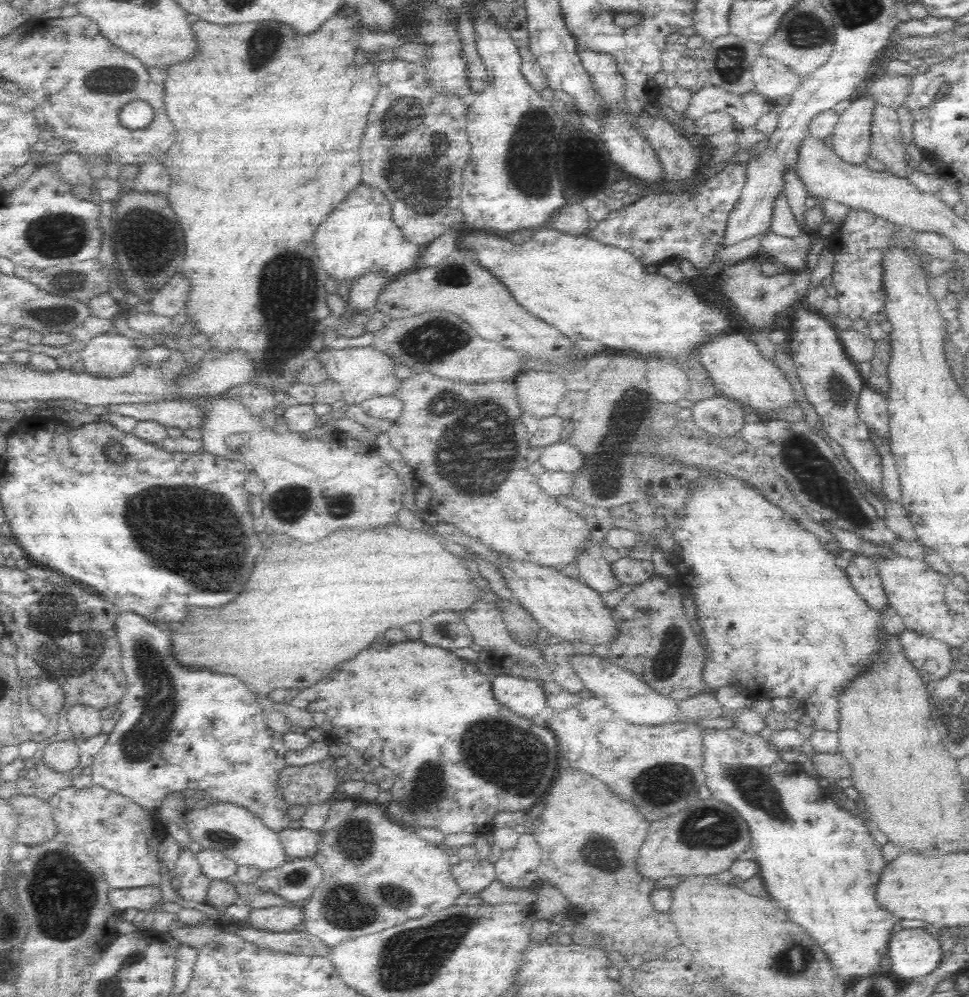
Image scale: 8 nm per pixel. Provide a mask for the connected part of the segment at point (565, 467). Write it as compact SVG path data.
M558 442L544 447L544 452L536 458L546 471L560 471L578 474L584 466L584 456L574 450L574 446Z

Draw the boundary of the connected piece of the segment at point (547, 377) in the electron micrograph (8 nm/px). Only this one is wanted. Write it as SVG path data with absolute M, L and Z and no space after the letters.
M526 370L516 378L514 384L522 410L536 418L552 416L565 393L564 380L554 372L544 370Z

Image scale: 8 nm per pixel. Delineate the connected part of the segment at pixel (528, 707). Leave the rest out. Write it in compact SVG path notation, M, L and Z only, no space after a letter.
M496 675L491 677L495 699L514 715L536 721L541 718L542 710L547 706L544 681L536 678L518 677L517 675Z

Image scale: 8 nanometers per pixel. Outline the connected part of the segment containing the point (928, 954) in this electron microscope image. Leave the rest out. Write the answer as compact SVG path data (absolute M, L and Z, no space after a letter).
M903 928L889 940L889 972L899 980L918 980L930 974L941 962L941 944L923 928Z

